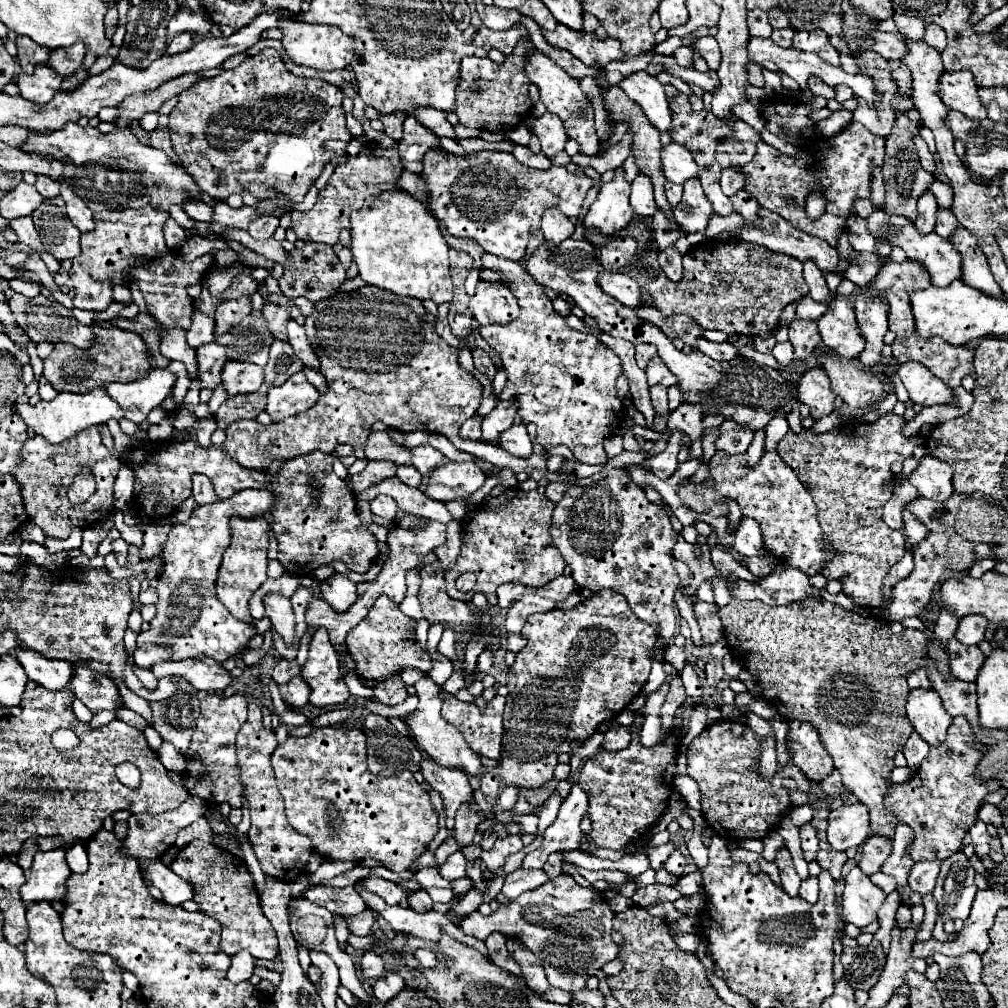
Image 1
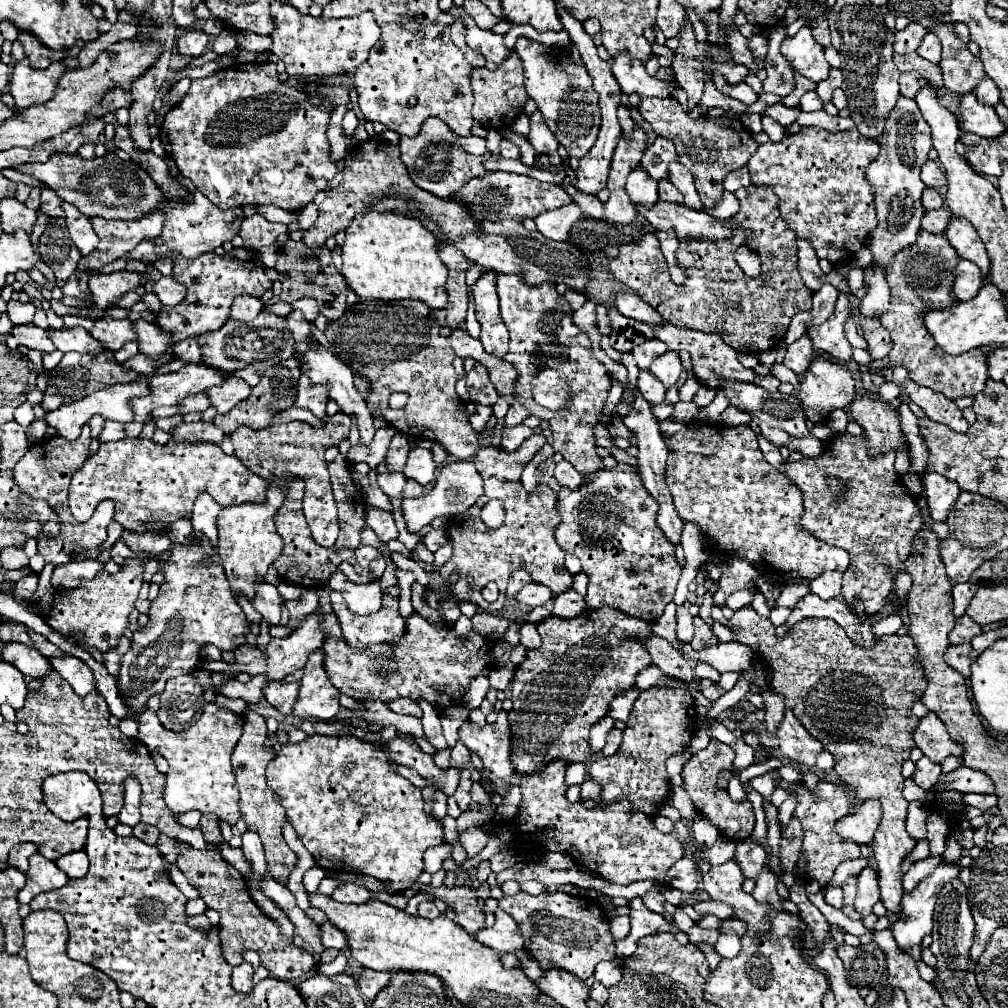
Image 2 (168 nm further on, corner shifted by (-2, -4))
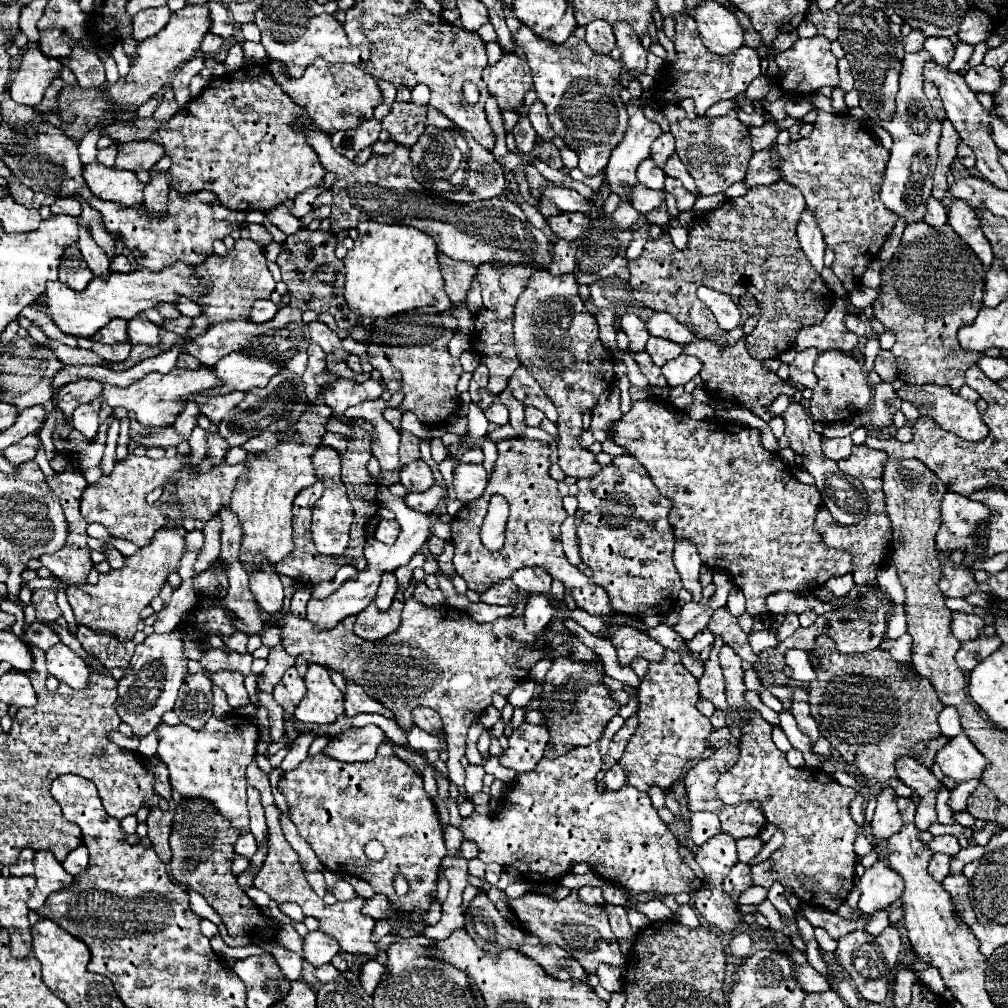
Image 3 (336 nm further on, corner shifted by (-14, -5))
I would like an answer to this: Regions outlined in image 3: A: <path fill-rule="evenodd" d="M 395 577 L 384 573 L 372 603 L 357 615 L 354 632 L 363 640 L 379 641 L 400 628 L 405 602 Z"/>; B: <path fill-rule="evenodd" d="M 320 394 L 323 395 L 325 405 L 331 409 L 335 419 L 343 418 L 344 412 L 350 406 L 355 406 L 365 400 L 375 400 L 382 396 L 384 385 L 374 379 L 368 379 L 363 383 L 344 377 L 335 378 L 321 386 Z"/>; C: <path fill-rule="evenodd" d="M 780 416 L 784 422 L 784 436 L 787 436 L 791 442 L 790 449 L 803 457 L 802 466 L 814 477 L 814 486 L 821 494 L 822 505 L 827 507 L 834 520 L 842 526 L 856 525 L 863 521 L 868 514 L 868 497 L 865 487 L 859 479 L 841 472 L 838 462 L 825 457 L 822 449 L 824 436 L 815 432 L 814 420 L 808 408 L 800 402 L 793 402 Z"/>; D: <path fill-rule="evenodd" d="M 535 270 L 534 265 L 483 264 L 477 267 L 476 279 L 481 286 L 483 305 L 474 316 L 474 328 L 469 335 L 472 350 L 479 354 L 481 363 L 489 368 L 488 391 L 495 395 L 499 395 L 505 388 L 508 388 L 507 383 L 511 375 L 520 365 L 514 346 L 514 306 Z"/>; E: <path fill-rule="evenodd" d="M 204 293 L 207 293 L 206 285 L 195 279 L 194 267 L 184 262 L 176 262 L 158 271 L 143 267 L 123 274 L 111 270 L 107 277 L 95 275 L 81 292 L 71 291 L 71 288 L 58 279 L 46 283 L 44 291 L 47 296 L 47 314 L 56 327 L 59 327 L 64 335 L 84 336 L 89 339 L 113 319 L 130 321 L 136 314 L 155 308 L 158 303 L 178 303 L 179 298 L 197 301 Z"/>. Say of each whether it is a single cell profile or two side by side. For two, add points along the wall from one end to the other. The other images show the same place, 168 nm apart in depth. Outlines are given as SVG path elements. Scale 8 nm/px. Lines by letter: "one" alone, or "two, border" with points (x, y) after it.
A: two, border (397, 589), (390, 606), (384, 611), (372, 603)
B: one
C: one
D: one
E: one

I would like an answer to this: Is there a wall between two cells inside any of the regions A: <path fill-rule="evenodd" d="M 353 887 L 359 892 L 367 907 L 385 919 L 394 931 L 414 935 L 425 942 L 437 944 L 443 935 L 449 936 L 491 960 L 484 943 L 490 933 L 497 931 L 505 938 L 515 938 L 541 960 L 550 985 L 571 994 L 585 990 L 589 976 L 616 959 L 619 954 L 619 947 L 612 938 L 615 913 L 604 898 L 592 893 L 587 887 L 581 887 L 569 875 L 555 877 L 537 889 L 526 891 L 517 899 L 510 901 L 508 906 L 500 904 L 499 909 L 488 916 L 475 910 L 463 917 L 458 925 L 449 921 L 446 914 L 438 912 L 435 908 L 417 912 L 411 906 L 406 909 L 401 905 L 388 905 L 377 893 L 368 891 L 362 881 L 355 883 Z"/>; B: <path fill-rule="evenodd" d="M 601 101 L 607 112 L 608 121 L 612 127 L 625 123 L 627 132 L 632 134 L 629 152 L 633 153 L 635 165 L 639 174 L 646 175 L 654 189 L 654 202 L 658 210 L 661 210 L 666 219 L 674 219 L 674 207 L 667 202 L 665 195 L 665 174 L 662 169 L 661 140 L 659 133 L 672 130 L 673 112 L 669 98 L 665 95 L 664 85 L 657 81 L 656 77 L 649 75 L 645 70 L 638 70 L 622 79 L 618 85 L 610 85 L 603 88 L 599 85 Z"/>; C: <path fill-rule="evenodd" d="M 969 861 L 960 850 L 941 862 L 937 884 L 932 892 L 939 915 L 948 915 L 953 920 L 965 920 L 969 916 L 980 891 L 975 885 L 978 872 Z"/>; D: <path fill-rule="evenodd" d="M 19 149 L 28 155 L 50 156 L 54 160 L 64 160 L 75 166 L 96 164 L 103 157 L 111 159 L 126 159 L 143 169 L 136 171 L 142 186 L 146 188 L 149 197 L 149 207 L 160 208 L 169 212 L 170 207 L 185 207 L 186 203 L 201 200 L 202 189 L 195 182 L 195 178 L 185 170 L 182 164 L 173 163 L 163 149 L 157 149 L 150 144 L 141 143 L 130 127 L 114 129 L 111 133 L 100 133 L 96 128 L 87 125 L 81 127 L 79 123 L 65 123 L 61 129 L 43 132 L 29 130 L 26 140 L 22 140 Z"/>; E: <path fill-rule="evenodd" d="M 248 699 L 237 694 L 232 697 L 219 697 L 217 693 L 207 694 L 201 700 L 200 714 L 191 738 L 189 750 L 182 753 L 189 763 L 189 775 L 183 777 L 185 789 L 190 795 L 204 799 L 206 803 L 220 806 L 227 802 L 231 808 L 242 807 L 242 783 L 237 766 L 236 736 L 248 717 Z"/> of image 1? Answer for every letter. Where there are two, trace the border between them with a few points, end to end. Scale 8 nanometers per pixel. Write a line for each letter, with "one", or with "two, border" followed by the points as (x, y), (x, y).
A: two, border (459, 924), (459, 927), (466, 934), (483, 941)
B: two, border (618, 85), (639, 105), (648, 120), (659, 132)
C: one
D: one
E: one

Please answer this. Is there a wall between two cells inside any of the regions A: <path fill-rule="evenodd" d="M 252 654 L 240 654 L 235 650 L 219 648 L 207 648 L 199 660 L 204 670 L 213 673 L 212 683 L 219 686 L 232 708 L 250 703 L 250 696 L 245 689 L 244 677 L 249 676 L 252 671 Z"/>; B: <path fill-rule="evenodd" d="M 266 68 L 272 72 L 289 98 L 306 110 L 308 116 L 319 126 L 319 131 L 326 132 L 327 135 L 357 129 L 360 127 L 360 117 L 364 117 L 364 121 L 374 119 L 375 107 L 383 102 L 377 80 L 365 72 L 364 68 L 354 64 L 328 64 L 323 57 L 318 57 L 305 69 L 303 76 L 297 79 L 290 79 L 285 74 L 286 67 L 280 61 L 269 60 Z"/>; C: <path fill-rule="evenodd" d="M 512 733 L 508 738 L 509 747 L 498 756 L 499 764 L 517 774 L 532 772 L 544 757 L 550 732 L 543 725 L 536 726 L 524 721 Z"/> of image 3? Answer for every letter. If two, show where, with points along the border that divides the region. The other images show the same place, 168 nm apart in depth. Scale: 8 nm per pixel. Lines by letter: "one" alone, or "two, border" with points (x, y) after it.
A: two, border (213, 673), (219, 669), (231, 669), (240, 672), (244, 676)
B: one
C: one

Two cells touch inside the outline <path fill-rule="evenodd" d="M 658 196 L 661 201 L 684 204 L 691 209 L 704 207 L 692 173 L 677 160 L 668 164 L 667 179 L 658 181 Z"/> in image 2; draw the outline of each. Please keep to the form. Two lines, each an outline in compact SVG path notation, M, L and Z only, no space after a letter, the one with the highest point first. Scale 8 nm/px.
M677 160L668 164L667 179L679 190L680 195L684 198L684 205L686 207L696 210L704 207L700 195L695 188L692 173L684 165L678 163Z
M660 179L658 181L658 196L661 201L684 204L683 196L680 195L679 190L668 179Z

